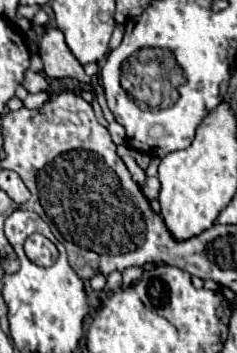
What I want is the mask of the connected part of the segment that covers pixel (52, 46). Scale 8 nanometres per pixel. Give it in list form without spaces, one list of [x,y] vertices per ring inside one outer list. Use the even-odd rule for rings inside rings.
[[[50,26],[46,28],[42,42],[40,42],[40,50],[38,50],[42,62],[44,62],[44,74],[50,78],[76,78],[80,82],[90,84],[91,77],[86,76],[84,68],[80,66],[80,62],[74,58],[74,54],[70,52],[70,48],[64,42],[64,34]]]

